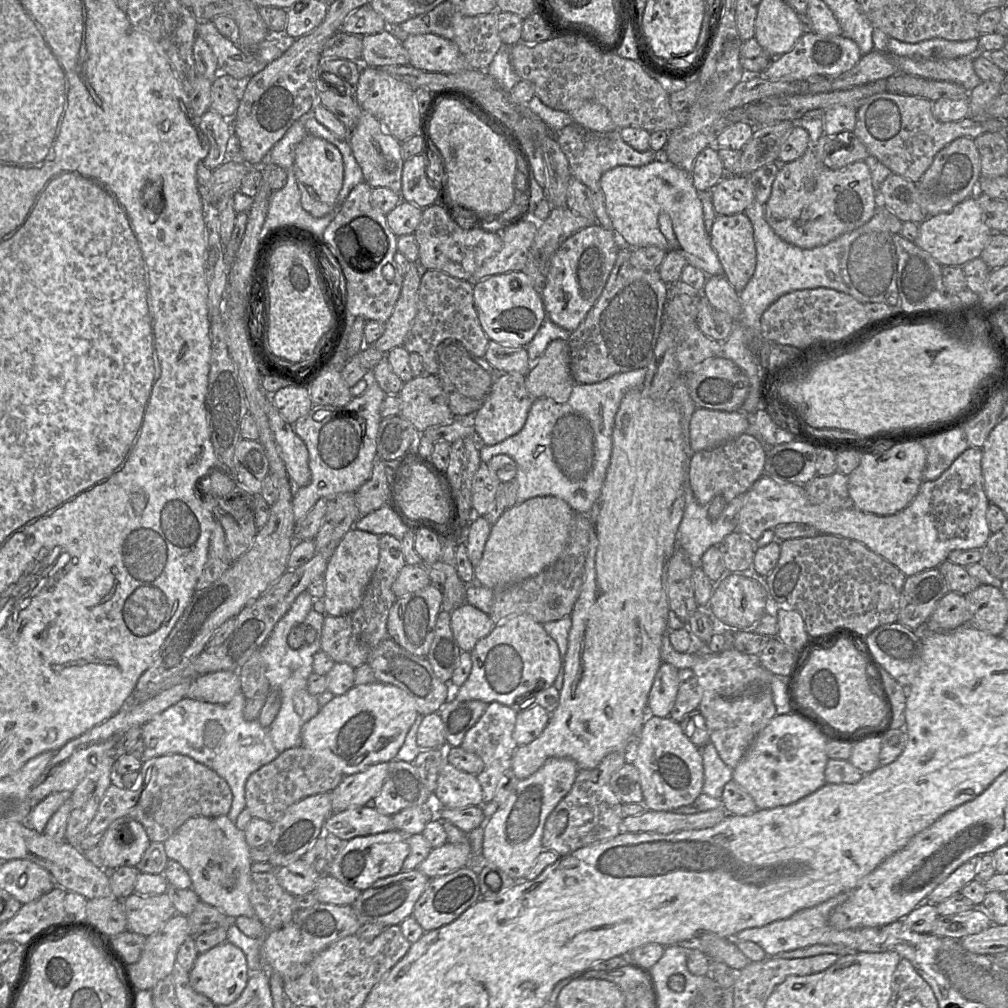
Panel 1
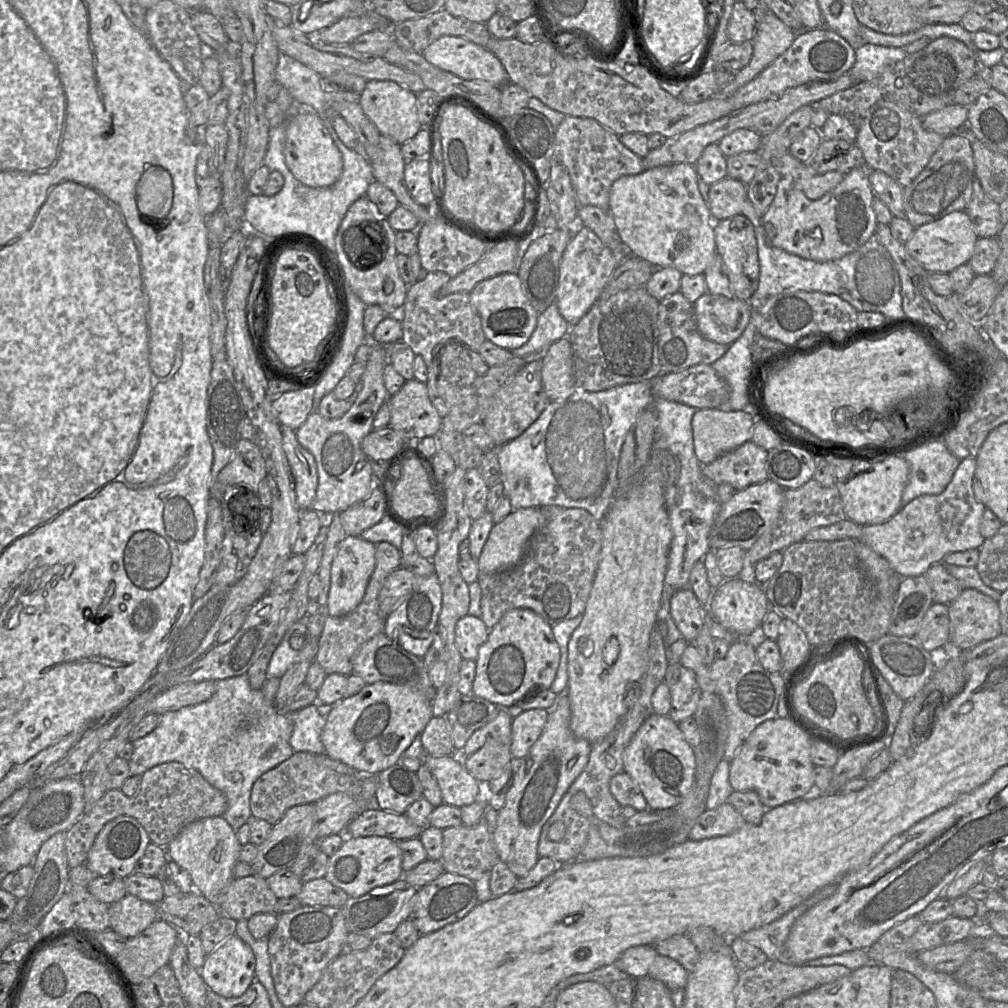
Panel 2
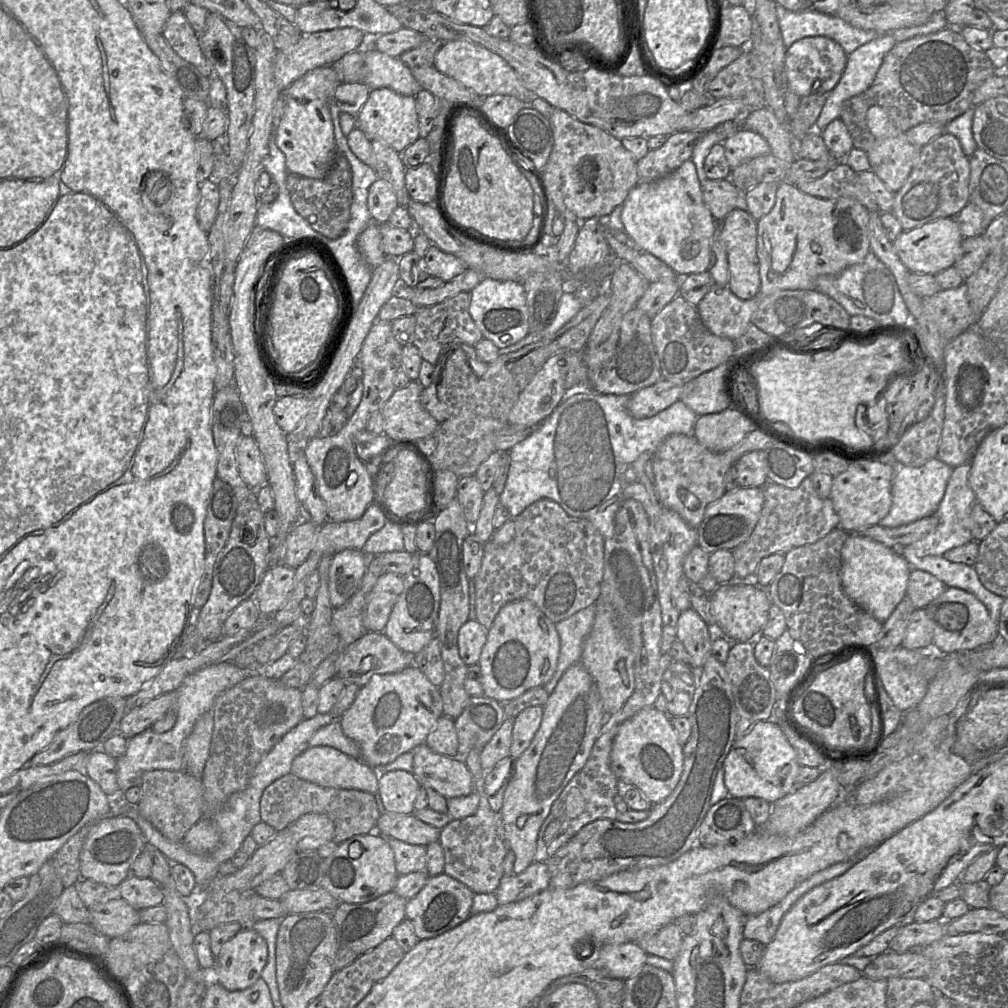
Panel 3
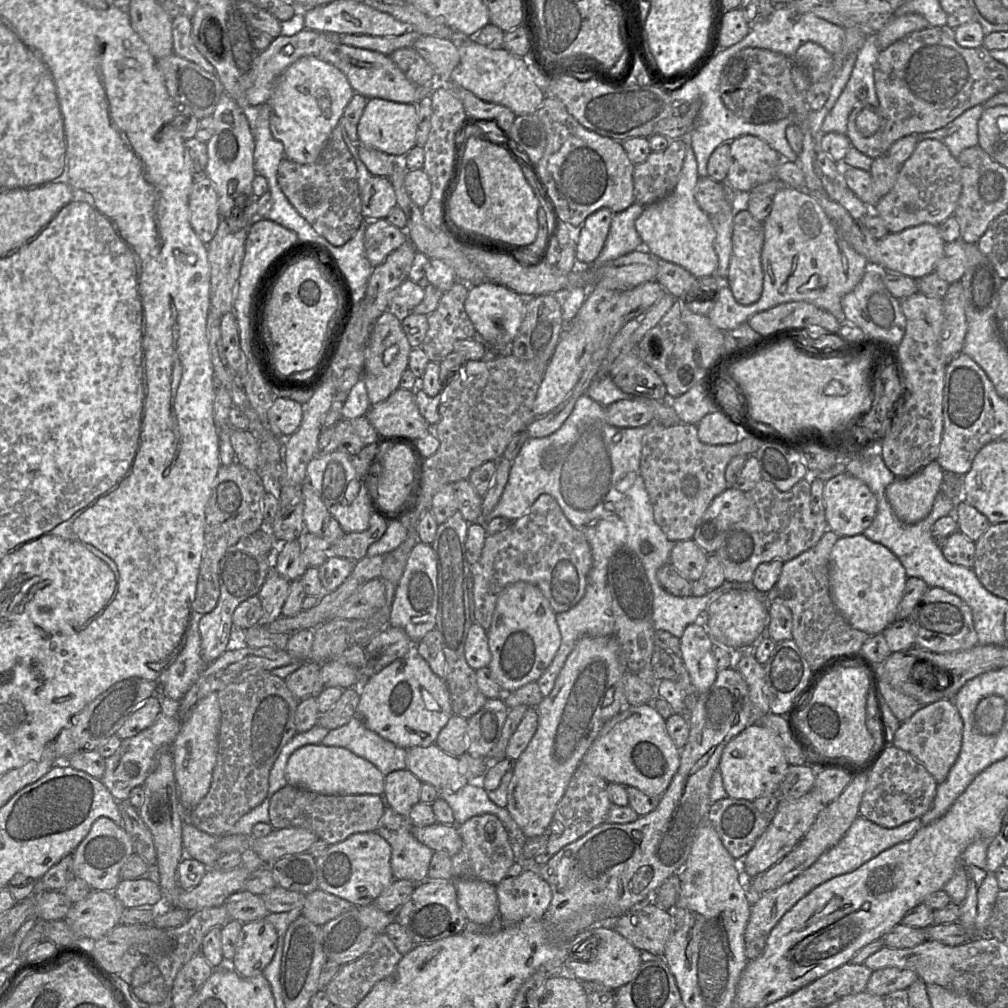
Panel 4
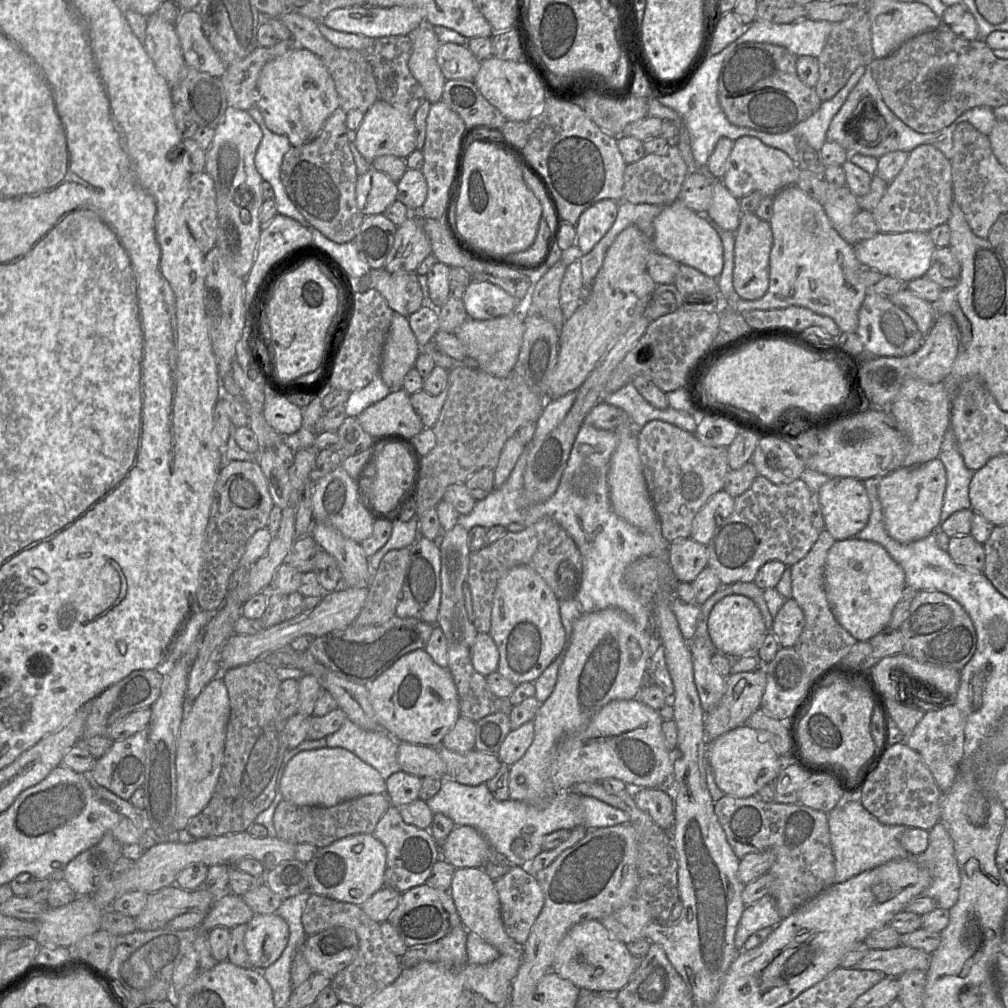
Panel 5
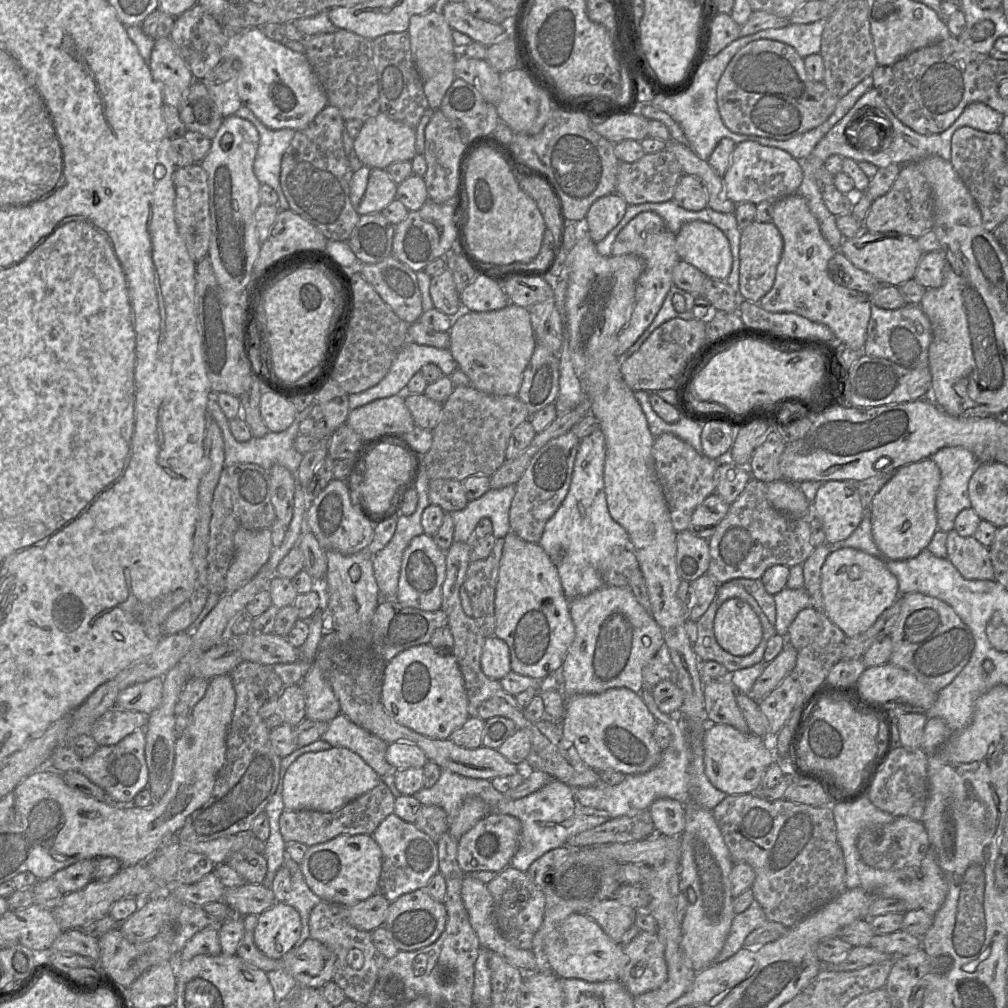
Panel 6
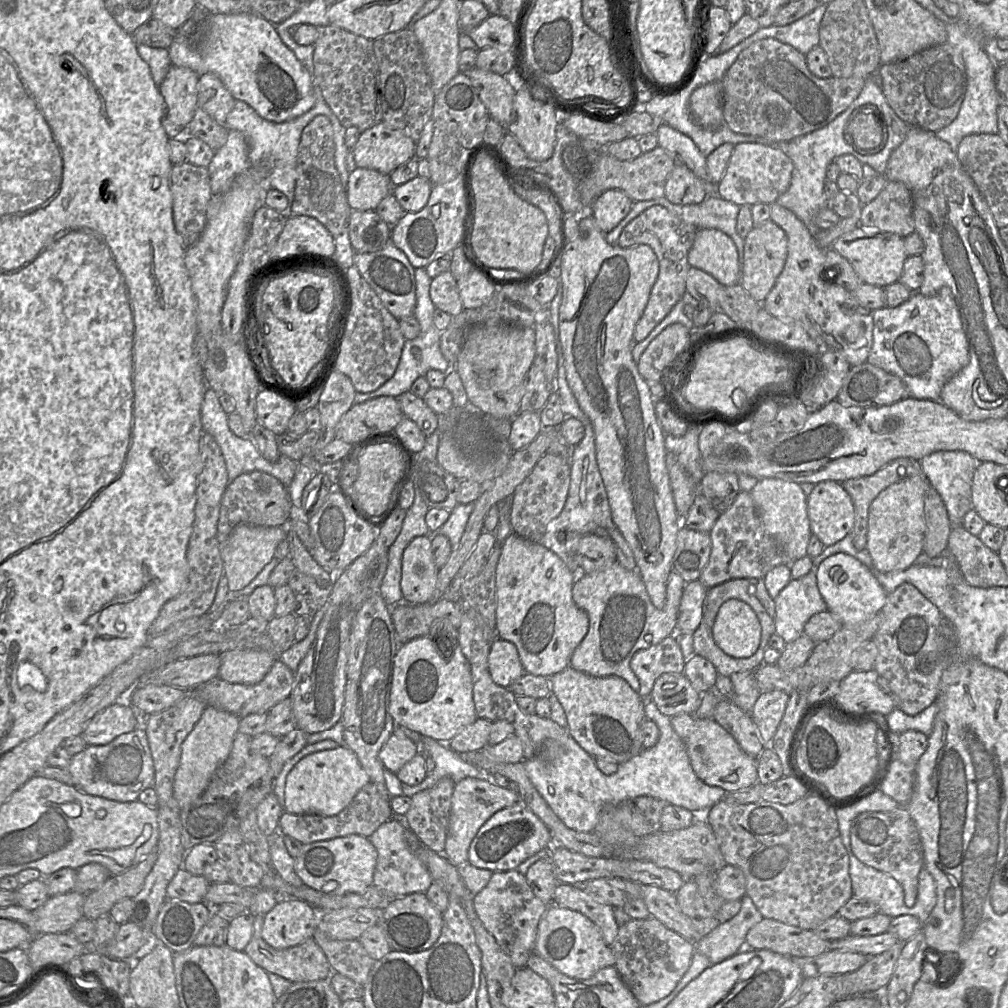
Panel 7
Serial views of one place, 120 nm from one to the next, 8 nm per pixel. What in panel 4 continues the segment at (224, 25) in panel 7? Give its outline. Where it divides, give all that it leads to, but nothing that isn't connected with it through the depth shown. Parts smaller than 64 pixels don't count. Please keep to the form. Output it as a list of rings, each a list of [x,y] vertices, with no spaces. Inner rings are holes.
[[[303,56],[290,65],[266,102],[271,109],[270,129],[283,144],[284,156],[299,164],[315,162],[355,93],[341,70],[318,57]]]

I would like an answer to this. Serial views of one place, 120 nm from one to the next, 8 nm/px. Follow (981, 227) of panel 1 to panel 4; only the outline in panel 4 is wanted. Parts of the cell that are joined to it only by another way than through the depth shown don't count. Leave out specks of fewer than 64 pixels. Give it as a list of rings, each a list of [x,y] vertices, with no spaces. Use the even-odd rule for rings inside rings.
[[[921,224],[907,228],[899,233],[889,233],[877,240],[877,265],[882,271],[897,272],[919,280],[935,271],[944,256],[945,242],[938,226]]]

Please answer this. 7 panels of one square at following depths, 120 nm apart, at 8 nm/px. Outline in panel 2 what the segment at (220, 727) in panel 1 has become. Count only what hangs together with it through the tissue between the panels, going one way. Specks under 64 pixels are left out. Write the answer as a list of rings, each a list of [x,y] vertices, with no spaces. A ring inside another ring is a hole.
[[[246,674],[214,682],[216,691],[207,701],[159,715],[158,725],[154,730],[132,741],[134,750],[128,763],[130,773],[134,776],[141,776],[152,767],[167,762],[180,762],[197,770],[208,783],[226,796],[228,807],[222,817],[237,833],[239,828],[252,818],[250,797],[254,782],[295,753],[290,745],[294,725],[291,714],[278,713],[273,701],[267,701],[261,689],[255,690],[250,687]],[[251,708],[259,712],[260,720],[249,729],[241,728],[237,723],[237,715],[247,714]]]

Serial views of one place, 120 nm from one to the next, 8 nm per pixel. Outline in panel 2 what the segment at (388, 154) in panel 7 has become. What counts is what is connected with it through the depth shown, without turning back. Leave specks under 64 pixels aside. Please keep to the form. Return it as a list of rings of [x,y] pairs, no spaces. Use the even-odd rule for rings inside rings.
[[[368,80],[359,103],[379,132],[400,145],[411,140],[423,128],[418,115],[417,94],[394,81]]]

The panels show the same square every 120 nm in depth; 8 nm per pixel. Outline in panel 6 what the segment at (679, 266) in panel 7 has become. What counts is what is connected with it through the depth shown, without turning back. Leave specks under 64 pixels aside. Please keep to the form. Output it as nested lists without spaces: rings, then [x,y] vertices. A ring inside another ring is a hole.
[[[642,212],[635,216],[617,235],[612,245],[611,256],[632,254],[640,257],[645,269],[635,288],[635,304],[628,324],[618,336],[616,356],[620,357],[649,327],[660,310],[673,284],[672,271],[680,261],[675,249],[676,234],[667,229],[663,219],[654,212]]]

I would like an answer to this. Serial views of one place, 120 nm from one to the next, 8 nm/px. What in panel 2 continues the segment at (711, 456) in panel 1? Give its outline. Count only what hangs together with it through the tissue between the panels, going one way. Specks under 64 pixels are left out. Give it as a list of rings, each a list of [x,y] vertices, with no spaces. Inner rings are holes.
[[[747,441],[736,449],[724,453],[712,463],[702,465],[702,474],[717,485],[728,483],[737,491],[743,490],[750,485],[766,481],[768,451],[759,447],[752,441]]]

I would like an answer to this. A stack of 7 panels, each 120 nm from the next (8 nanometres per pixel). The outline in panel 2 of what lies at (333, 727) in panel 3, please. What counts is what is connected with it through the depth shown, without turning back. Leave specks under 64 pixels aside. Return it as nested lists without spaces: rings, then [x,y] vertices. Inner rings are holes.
[[[311,704],[291,714],[293,732],[290,745],[295,752],[309,752],[324,754],[325,748],[321,741],[321,733],[326,723],[326,718],[319,712],[315,704]]]

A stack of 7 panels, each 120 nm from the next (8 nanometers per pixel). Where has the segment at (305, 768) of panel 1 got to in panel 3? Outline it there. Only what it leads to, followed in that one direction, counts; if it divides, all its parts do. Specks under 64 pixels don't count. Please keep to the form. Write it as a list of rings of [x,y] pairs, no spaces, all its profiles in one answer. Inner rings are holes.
[[[292,773],[278,778],[262,793],[260,799],[261,820],[277,832],[284,830],[308,813],[324,814],[332,820],[334,824],[332,841],[338,845],[353,836],[375,832],[377,821],[381,815],[376,799],[371,793],[354,789],[322,787],[298,778]]]

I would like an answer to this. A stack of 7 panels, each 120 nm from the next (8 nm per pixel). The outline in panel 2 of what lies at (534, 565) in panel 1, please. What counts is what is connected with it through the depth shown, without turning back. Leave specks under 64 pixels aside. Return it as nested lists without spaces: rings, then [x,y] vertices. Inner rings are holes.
[[[529,507],[512,511],[500,522],[493,525],[480,557],[477,559],[480,574],[490,574],[511,569],[523,559],[530,538],[545,522],[540,508]]]

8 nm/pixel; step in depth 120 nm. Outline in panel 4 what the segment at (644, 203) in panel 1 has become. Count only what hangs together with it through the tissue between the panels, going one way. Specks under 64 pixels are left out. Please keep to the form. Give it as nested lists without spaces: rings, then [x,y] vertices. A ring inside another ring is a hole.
[[[689,134],[676,187],[663,199],[644,207],[642,214],[635,221],[635,228],[647,251],[659,259],[683,267],[696,278],[702,278],[716,274],[718,257],[714,249],[716,233],[710,216],[698,206],[695,199],[698,179],[697,161]]]

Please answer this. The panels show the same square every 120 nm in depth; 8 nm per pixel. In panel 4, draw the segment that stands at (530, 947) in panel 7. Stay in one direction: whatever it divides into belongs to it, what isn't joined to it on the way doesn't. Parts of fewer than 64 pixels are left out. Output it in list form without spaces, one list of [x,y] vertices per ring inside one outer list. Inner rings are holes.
[[[523,870],[515,877],[505,877],[496,885],[496,893],[499,918],[504,926],[528,918],[543,919],[552,899],[549,884],[530,870]]]

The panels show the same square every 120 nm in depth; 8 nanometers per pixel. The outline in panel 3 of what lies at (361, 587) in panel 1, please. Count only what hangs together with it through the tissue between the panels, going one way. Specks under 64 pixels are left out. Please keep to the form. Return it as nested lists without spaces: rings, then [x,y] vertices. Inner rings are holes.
[[[344,549],[335,553],[329,569],[329,597],[333,608],[341,607],[360,588],[368,558],[362,550]]]

